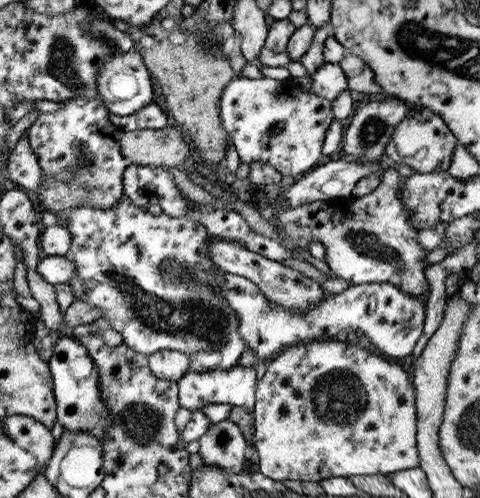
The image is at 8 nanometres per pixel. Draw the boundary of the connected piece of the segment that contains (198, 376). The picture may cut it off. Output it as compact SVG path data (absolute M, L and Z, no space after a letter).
M242 365L230 366L226 369L209 369L208 371L202 373L194 373L189 371L184 374L177 382L177 400L181 408L189 410L191 413L193 411L202 410L204 406L208 404L230 404L233 407L243 407L249 409L251 414L254 408L254 390L256 387L255 371L251 367L245 367Z

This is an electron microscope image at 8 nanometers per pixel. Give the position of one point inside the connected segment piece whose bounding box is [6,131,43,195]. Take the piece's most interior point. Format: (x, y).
(23, 169)

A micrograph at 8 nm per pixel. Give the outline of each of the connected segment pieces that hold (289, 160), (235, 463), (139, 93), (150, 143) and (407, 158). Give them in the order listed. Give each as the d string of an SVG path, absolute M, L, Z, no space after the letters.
M234 76L229 83L225 84L217 107L219 120L221 120L221 126L225 131L226 142L231 142L236 148L241 163L250 165L251 163L264 162L282 175L298 178L311 171L323 160L321 147L325 132L329 124L334 122L329 100L324 100L313 93L298 90L288 80L267 78L249 80L249 78Z
M228 418L210 425L197 441L203 465L234 473L245 470L248 443L240 428Z
M133 50L117 53L103 63L99 77L95 79L95 90L106 110L115 116L129 116L152 103L149 74L141 62L141 56Z
M166 126L158 130L135 130L131 132L119 131L116 139L118 141L121 156L127 164L176 167L185 158L192 155L189 152L187 142L183 140L184 134L179 129Z
M409 104L406 115L396 126L384 148L384 160L405 164L413 168L415 173L446 171L452 150L457 144L457 140L437 113L417 104Z

